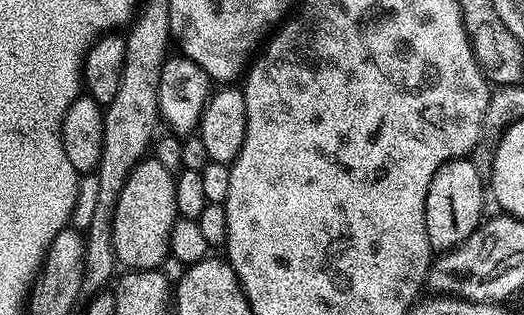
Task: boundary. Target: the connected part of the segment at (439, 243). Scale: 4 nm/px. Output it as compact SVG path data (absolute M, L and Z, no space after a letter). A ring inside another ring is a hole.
M468 157L452 159L440 166L438 173L434 173L430 189L426 193L426 233L433 249L443 253L465 243L474 234L485 214L484 195L486 199L485 180L480 179Z

